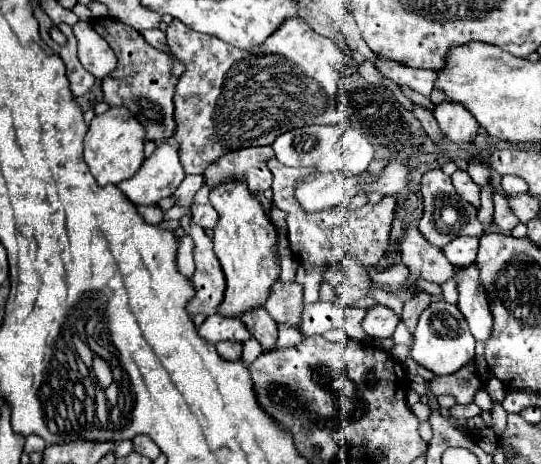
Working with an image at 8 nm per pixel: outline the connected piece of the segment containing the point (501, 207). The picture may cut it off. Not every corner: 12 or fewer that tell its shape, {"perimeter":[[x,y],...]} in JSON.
{"perimeter":[[495,194],[495,224],[503,232],[513,230],[519,218],[509,210],[507,198]]}

